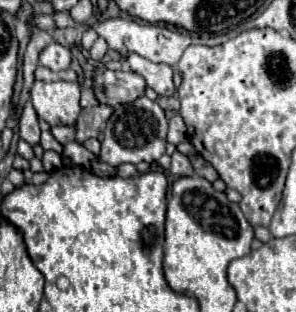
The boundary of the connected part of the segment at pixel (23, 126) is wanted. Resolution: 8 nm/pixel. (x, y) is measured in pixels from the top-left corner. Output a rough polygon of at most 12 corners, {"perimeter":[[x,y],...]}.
{"perimeter":[[24,104],[18,130],[30,146],[40,142],[38,116]]}

